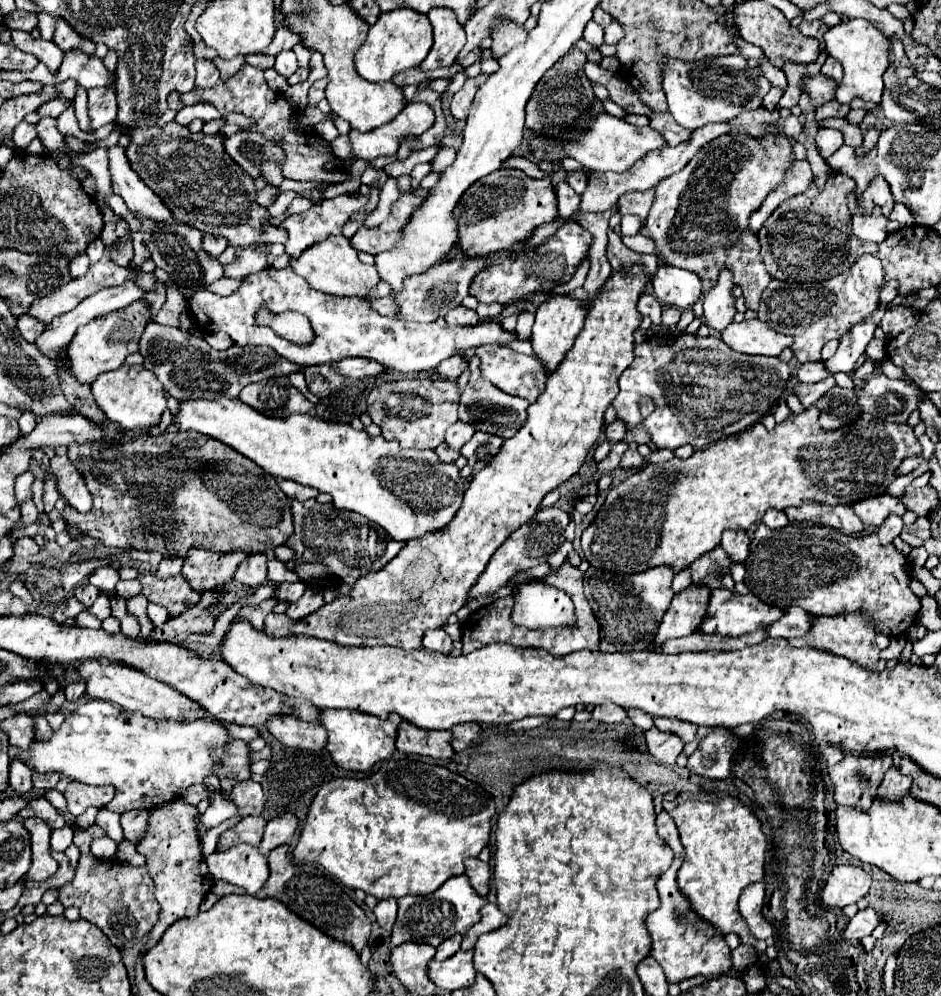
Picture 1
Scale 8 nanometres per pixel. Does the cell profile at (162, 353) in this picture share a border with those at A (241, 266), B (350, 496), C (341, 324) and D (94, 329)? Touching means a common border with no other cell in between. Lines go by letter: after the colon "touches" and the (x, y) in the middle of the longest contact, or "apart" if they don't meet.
A: apart
B: touches (210, 399)
C: touches (272, 350)
D: touches (141, 334)

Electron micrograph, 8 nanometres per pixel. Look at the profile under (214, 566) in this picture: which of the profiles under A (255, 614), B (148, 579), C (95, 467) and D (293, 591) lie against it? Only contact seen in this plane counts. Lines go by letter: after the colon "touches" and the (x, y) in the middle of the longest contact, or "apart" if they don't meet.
A: apart
B: touches (188, 585)
C: touches (214, 551)
D: apart

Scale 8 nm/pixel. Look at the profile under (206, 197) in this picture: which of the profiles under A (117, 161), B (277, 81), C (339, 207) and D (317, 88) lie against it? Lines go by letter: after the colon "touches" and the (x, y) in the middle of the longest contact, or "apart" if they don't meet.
A: touches (150, 188)
B: apart
C: touches (286, 232)
D: apart

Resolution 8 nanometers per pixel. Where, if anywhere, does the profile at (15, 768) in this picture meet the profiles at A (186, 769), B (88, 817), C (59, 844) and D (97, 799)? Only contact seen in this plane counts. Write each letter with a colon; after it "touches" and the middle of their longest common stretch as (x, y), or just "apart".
A: touches (23, 761)
B: apart
C: apart
D: apart

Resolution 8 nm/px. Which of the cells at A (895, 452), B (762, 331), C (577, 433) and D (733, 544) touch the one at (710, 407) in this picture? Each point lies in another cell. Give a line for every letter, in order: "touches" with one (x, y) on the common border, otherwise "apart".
A: touches (728, 436)
B: touches (727, 344)
C: touches (622, 373)
D: apart

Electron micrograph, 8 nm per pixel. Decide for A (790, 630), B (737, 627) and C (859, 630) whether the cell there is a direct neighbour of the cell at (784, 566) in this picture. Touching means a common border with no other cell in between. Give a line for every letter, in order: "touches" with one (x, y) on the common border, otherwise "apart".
A: touches (802, 608)
B: touches (767, 602)
C: touches (852, 612)

